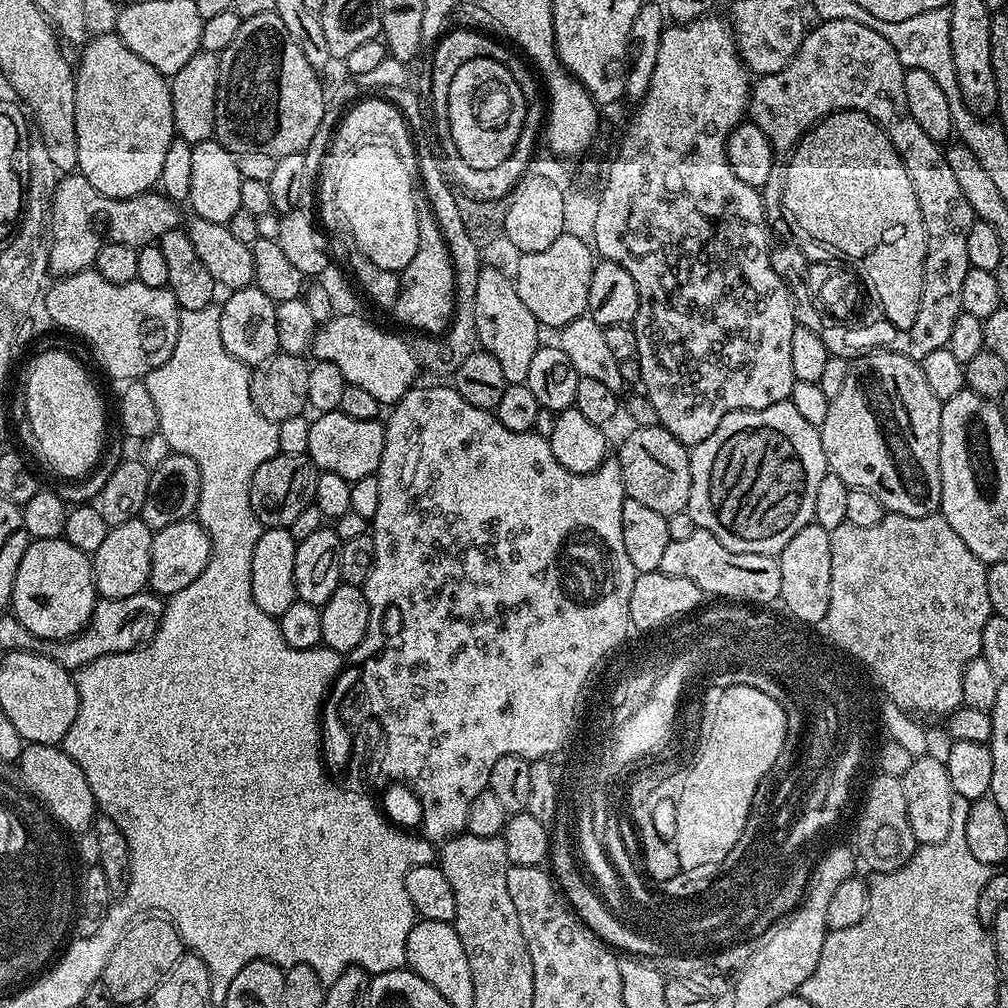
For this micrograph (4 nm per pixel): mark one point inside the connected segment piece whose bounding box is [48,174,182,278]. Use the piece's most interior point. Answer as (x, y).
(83, 219)

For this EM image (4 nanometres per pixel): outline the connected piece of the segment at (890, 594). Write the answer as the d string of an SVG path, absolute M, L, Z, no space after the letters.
M885 514L878 526L854 526L845 522L832 531L830 538L830 606L826 629L832 635L832 640L837 644L841 653L851 650L856 656L863 657L876 672L880 672L880 680L888 684L888 692L896 696L899 704L908 705L912 712L921 712L924 716L938 714L947 717L964 703L962 698L962 674L966 666L975 656L980 655L982 646L982 630L986 627L988 619L994 615L990 606L990 593L986 590L987 567L974 554L970 554L966 542L954 534L950 522L939 514L931 516L898 516Z

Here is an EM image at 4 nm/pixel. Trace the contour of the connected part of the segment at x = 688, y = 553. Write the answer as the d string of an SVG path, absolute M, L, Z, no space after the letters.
M696 528L694 534L668 543L662 554L660 572L674 574L674 578L690 578L690 582L694 582L694 586L704 590L709 597L725 596L723 599L728 602L768 606L771 600L780 600L782 574L776 556L735 552L722 546L722 542L718 542L718 538L705 528Z

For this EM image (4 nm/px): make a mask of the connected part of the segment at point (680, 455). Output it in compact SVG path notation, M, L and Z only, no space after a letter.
M636 426L631 430L633 432L621 442L618 453L625 497L642 502L642 506L650 506L650 510L658 510L658 514L667 517L685 511L692 485L689 449L662 427Z

